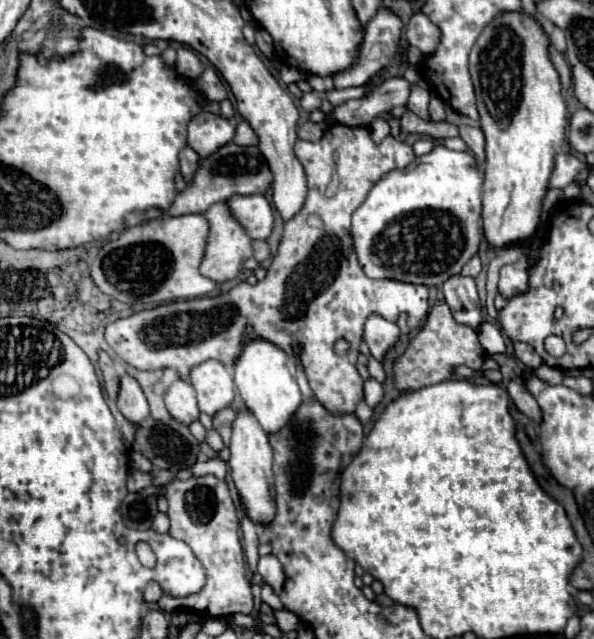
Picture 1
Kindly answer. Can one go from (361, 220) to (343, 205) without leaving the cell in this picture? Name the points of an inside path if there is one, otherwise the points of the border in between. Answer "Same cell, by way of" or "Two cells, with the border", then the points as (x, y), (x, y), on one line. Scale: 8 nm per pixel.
Two cells, with the border (390, 173), (384, 175), (372, 187), (366, 200), (354, 211), (351, 218), (353, 246), (360, 267), (362, 267), (367, 275)

